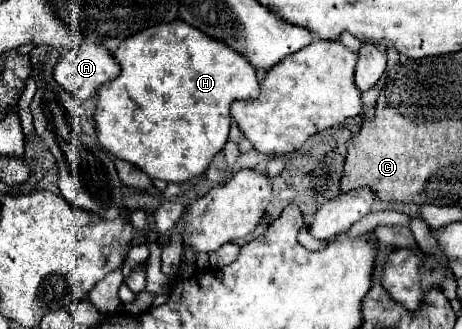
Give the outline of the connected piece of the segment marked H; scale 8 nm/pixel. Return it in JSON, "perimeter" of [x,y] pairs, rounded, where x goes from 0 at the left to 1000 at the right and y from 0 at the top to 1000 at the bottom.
{"perimeter":[[[398,61],[325,79],[273,116],[247,158],[264,219],[212,274],[208,401],[216,438],[251,480],[264,480],[329,541],[359,553],[403,553],[442,529],[459,480],[485,450],[498,401],[498,322],[506,304],[558,298],[563,255],[537,182],[494,134],[437,103]]]}

